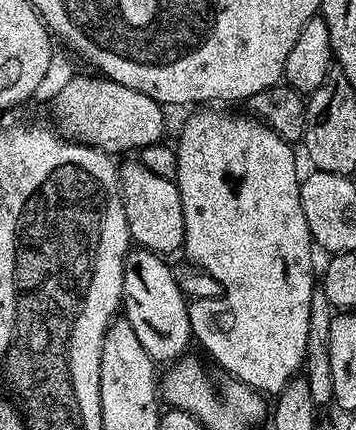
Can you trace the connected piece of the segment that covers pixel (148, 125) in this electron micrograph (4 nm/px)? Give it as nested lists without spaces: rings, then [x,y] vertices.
[[[94,77],[71,78],[60,88],[59,95],[55,98],[55,118],[59,121],[58,133],[68,140],[81,142],[85,146],[93,146],[96,150],[104,150],[108,156],[123,154],[126,150],[138,152],[144,146],[160,144],[164,141],[164,107],[133,88],[125,88],[125,84],[117,84],[112,78]]]

